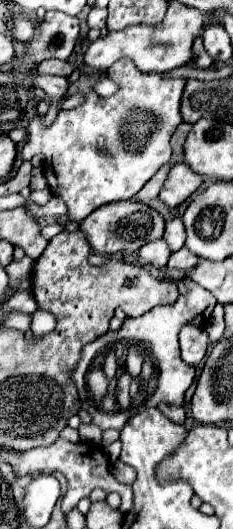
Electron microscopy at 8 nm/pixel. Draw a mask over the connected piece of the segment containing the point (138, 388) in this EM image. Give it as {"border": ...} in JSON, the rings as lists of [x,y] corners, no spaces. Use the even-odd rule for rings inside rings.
{"border":[[[189,276],[183,278],[183,284],[187,286],[187,294],[179,294],[175,304],[155,306],[143,316],[125,318],[119,330],[109,330],[83,348],[73,380],[79,390],[81,406],[91,414],[93,424],[101,430],[121,430],[131,416],[161,402],[177,406],[183,404],[183,394],[195,378],[195,368],[185,364],[179,356],[177,334],[185,322],[195,318],[209,320],[217,304],[215,296],[195,284]],[[135,358],[141,360],[141,366]]]}

